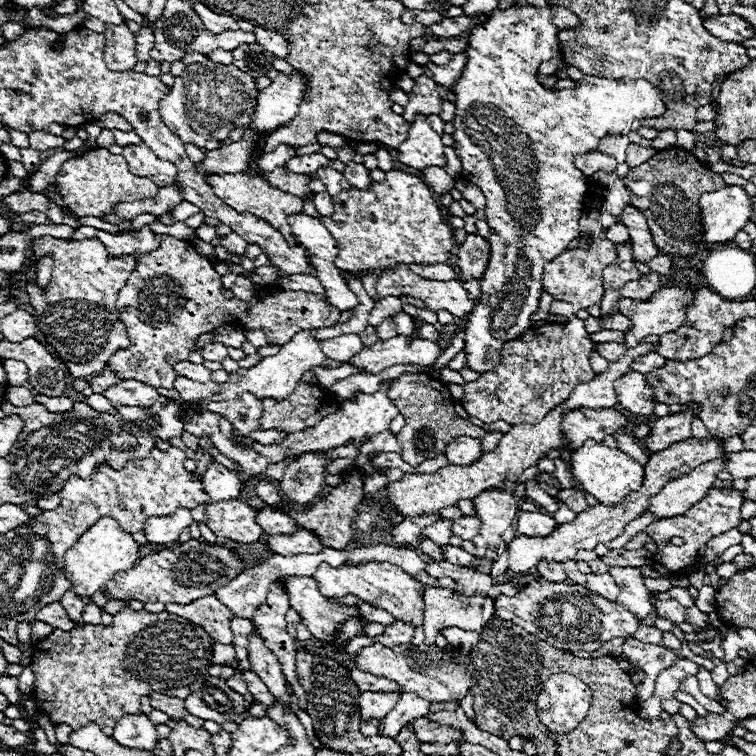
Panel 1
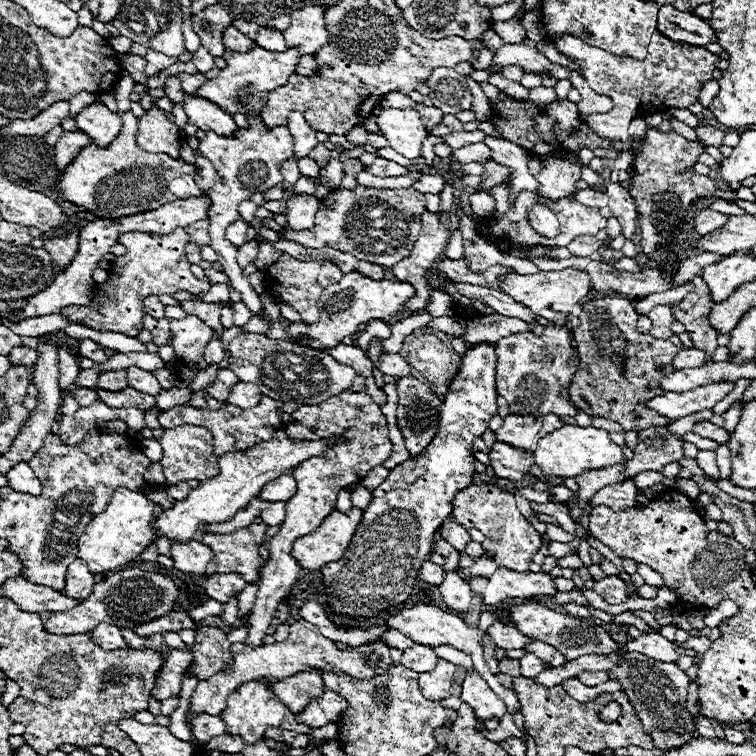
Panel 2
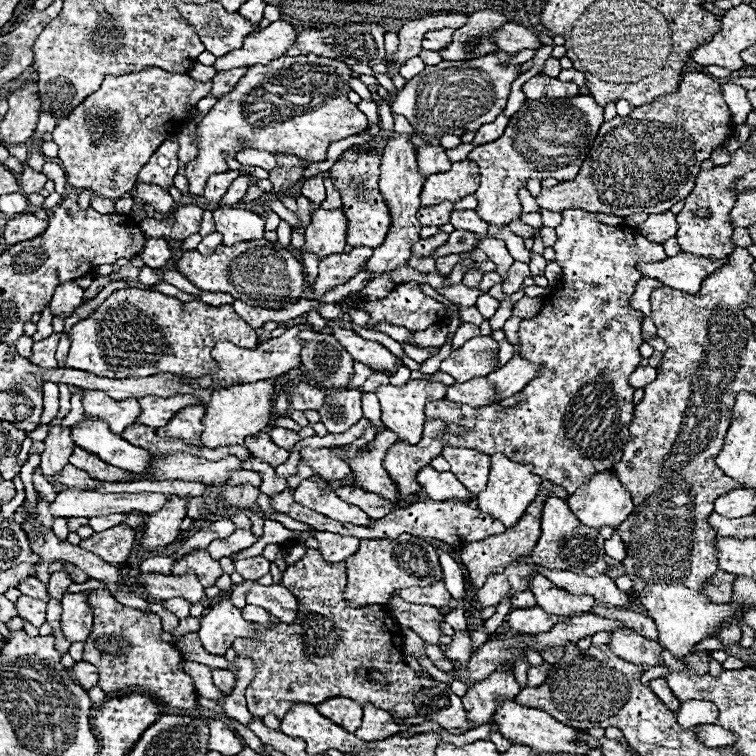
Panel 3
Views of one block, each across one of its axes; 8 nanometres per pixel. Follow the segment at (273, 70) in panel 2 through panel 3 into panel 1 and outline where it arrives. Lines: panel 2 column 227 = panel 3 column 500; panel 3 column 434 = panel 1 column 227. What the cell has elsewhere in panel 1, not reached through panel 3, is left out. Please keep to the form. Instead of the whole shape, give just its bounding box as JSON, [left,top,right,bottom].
[162,60,258,148]

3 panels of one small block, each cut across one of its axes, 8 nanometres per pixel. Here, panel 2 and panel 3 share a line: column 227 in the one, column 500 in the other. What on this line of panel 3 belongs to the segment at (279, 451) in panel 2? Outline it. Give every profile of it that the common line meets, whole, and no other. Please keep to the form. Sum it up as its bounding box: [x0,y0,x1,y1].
[478,454,542,528]

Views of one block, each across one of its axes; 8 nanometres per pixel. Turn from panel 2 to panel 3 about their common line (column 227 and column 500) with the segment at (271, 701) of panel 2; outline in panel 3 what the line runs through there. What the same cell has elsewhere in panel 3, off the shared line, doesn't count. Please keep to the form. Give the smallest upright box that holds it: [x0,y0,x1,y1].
[492,700,592,754]

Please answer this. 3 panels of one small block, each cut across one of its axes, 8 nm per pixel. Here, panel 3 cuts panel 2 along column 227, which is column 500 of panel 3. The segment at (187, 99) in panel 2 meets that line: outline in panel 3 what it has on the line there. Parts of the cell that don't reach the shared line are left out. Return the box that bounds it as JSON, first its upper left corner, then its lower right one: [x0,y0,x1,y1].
[472,114,508,144]

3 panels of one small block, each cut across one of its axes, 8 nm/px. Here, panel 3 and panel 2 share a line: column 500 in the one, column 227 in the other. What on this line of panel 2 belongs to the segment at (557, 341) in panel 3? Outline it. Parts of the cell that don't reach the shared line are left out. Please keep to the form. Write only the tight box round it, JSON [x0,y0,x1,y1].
[158,396,282,456]

